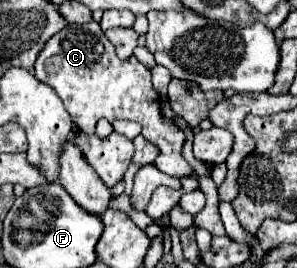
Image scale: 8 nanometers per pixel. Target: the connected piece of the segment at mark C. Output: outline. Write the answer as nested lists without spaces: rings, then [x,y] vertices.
[[[96,22],[68,24],[58,34],[54,34],[44,44],[34,62],[34,76],[56,90],[72,122],[82,132],[94,134],[94,126],[100,118],[106,118],[110,122],[118,118],[134,120],[142,124],[142,136],[160,148],[156,166],[164,174],[180,180],[194,172],[182,156],[186,134],[180,128],[176,128],[172,120],[166,120],[160,114],[158,94],[150,82],[150,70],[144,64],[140,64],[136,56],[120,60],[114,52],[112,42],[106,38],[106,34]]]

